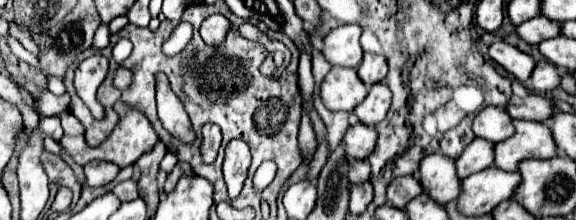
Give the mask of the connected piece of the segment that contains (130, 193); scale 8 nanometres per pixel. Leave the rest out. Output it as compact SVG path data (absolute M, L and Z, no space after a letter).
M125 180L121 184L117 184L113 188L113 194L121 200L121 202L131 202L135 198L139 198L139 192L137 192L137 182L135 180Z

